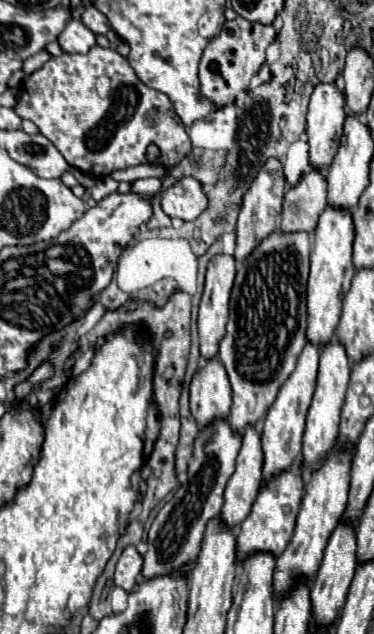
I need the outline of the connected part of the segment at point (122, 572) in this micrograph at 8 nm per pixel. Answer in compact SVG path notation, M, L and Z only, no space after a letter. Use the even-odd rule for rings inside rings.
M128 546L116 564L114 582L116 582L116 586L130 592L136 586L140 572L142 572L142 556L138 554L138 550L134 546Z

